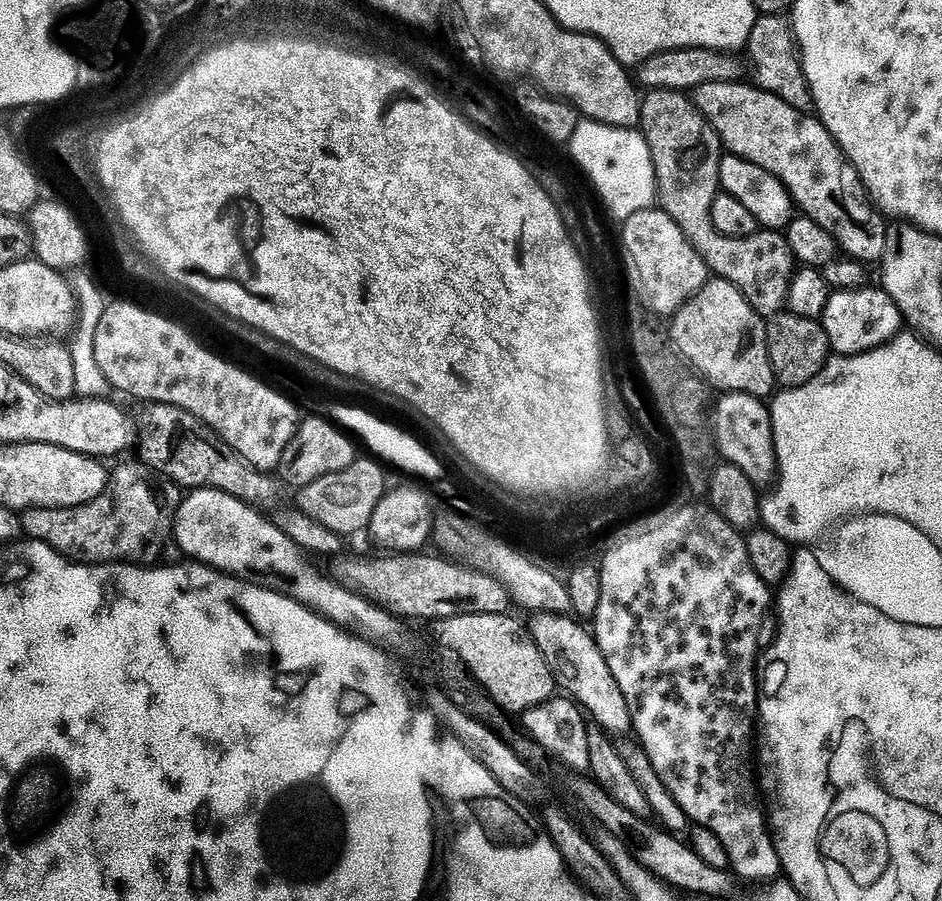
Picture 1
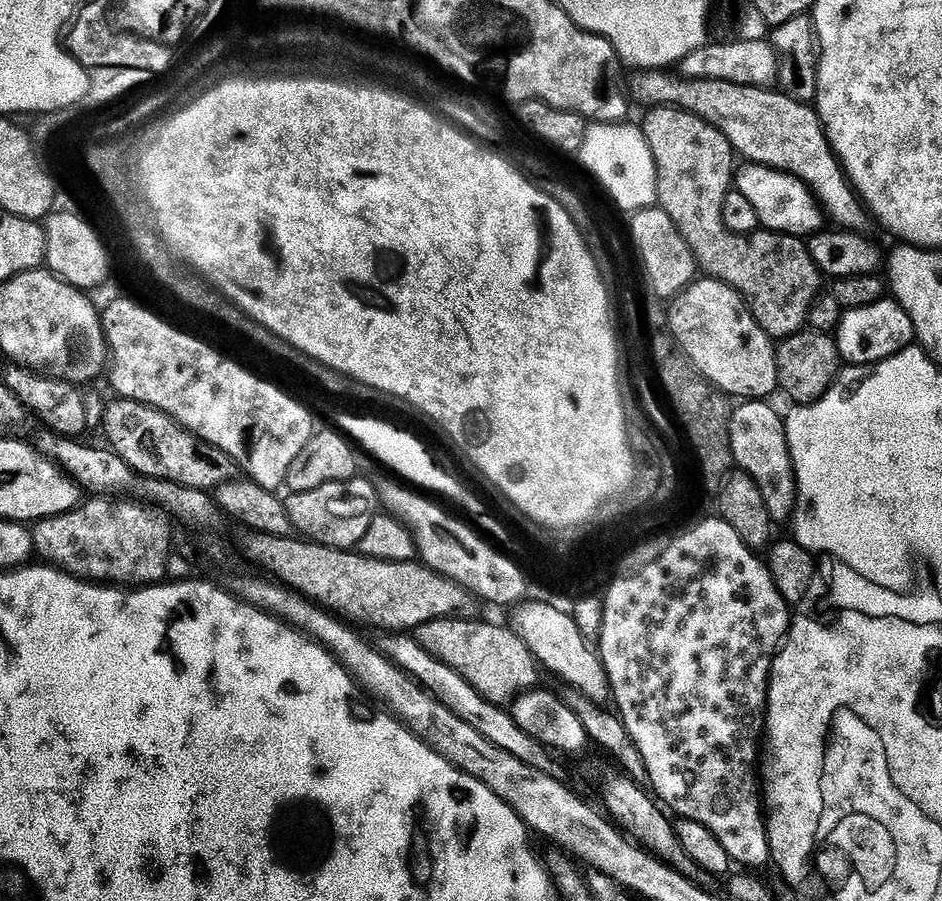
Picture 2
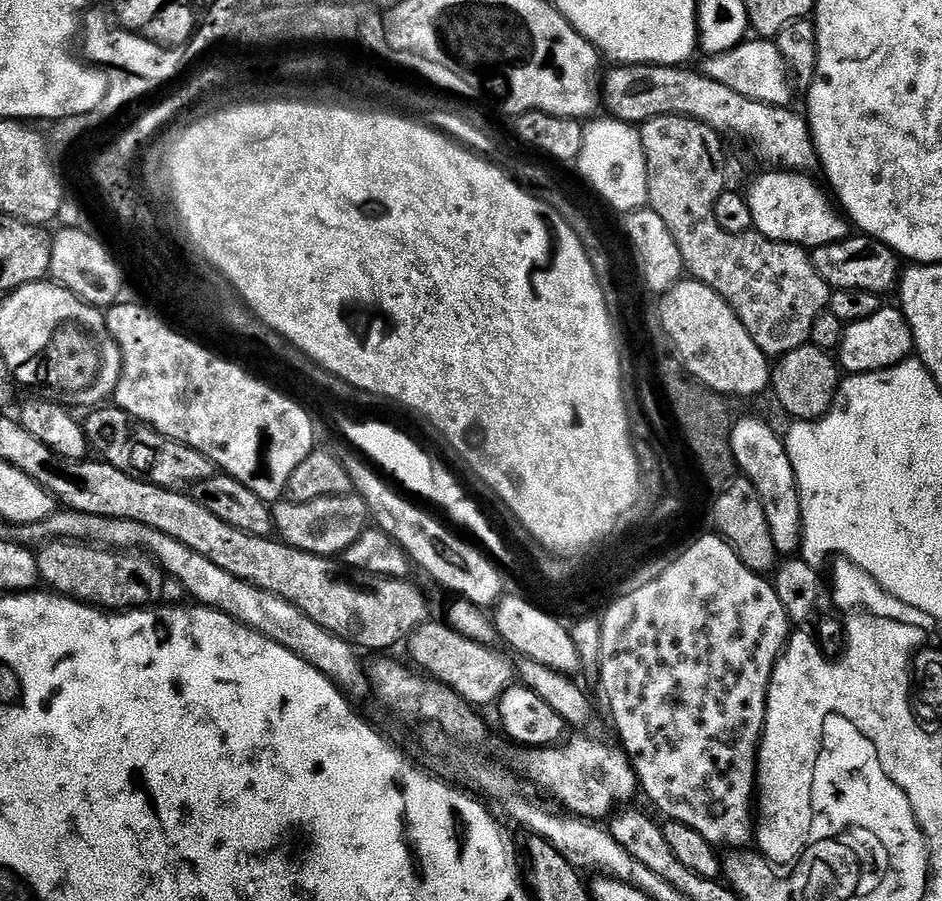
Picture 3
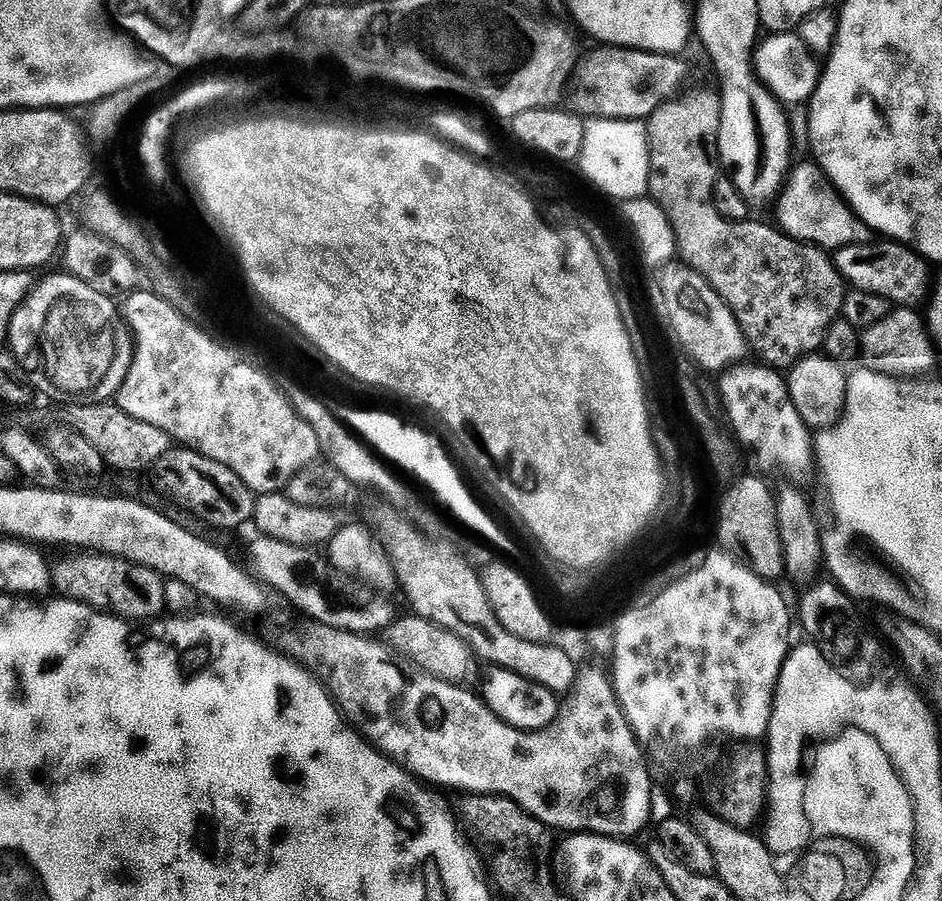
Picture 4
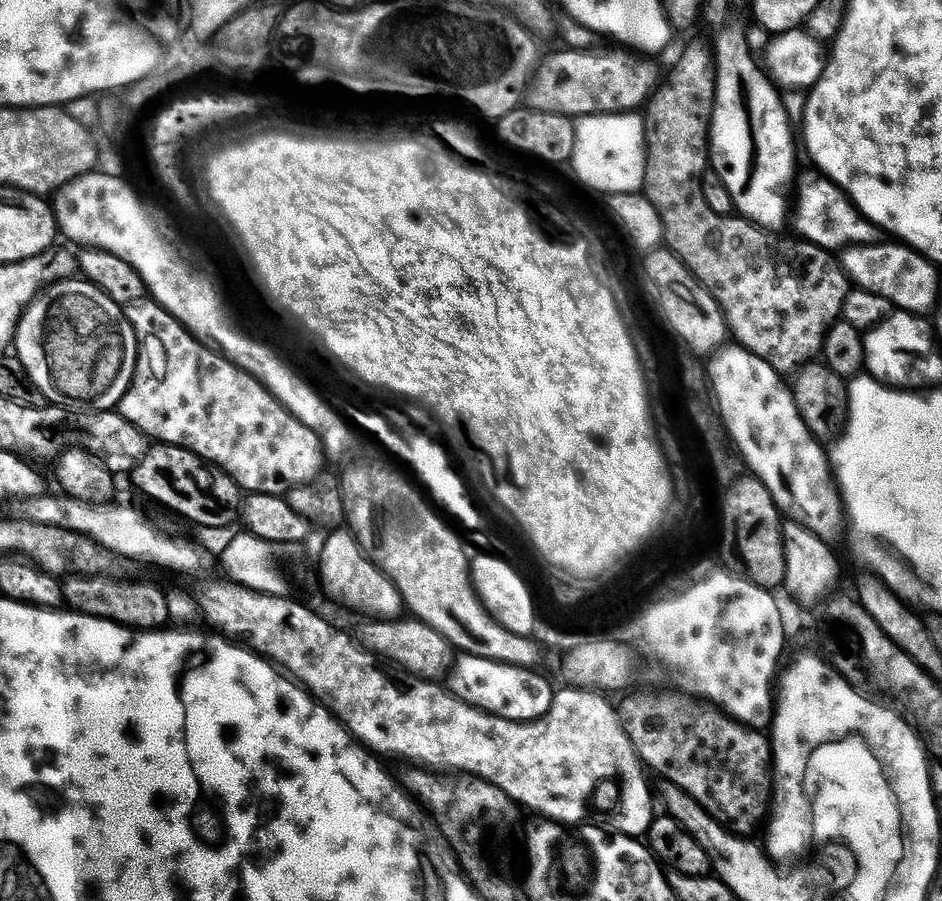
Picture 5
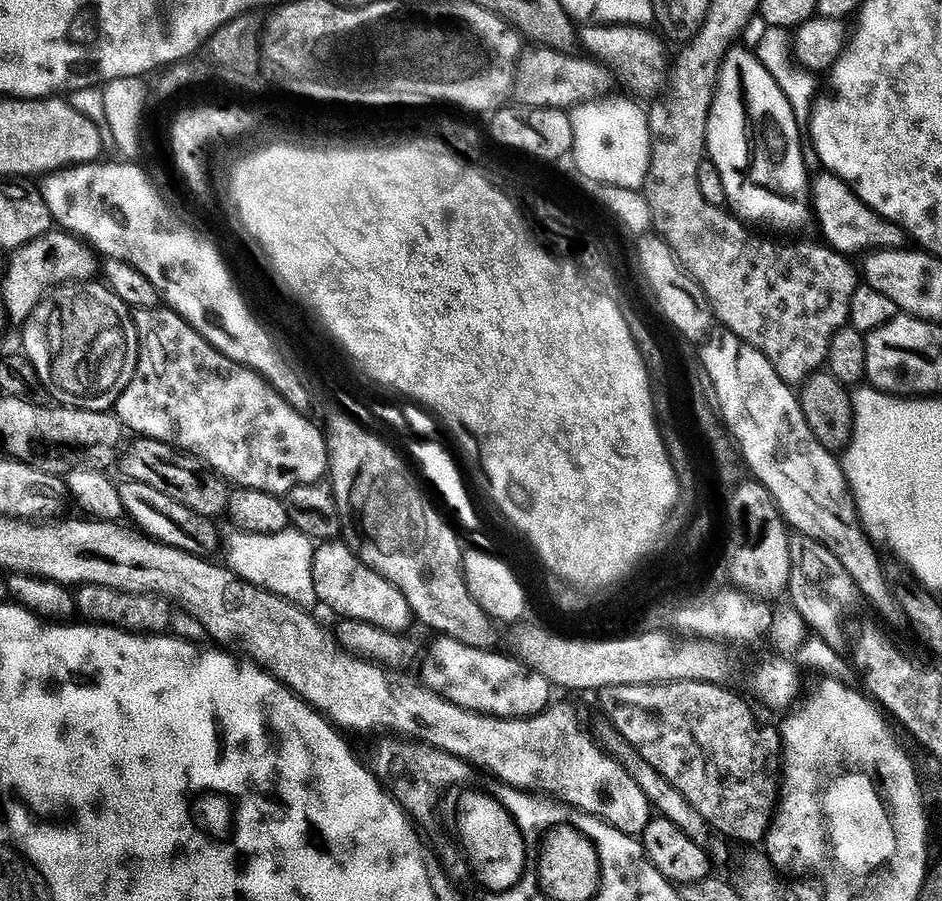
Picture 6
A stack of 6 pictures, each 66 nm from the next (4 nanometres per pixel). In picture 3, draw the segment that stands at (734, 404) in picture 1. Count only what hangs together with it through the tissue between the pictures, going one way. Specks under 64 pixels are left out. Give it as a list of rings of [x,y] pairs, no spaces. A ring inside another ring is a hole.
[[[744,416],[732,425],[732,450],[735,467],[748,480],[764,507],[770,534],[776,549],[782,554],[792,554],[801,547],[800,491],[796,485],[794,466],[788,457],[788,445],[760,416]]]

